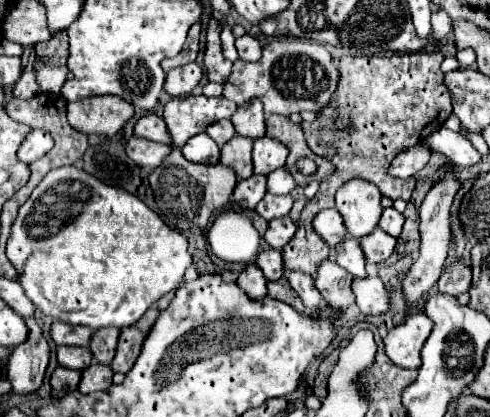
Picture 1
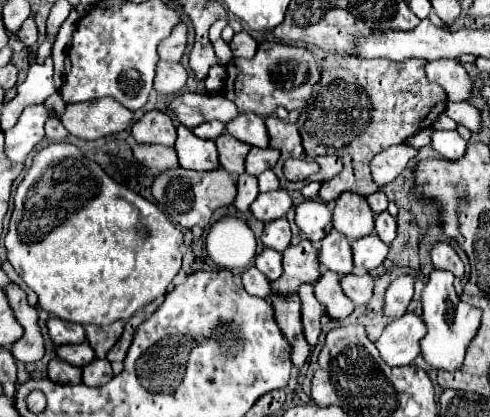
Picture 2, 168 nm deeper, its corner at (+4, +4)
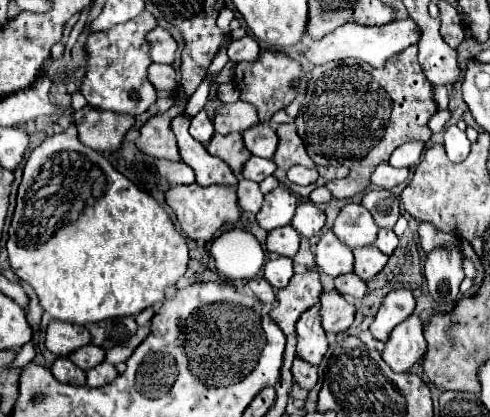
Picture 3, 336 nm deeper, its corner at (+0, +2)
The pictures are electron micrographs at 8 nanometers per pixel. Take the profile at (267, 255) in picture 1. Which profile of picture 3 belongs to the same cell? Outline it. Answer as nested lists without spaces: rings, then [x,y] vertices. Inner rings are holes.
[[[269,257],[263,267],[263,277],[273,285],[273,289],[287,287],[293,275],[293,261],[289,257]]]

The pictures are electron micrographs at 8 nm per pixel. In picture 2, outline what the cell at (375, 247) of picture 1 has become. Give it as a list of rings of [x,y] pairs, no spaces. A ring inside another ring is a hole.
[[[375,233],[353,241],[351,247],[353,247],[353,265],[365,271],[379,267],[387,257],[387,249],[389,249]]]

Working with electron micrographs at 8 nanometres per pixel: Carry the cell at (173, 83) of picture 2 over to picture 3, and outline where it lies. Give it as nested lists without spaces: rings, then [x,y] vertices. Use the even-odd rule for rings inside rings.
[[[151,63],[149,65],[149,81],[153,87],[161,93],[171,93],[177,85],[177,73],[173,65],[161,65],[161,63]]]

